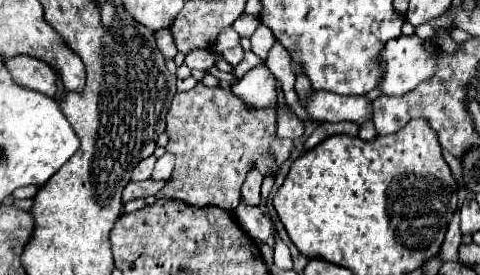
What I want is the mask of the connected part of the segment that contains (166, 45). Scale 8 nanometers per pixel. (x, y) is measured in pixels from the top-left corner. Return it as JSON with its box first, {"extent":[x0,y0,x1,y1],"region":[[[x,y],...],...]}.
{"extent":[155,28,178,59],"region":[[[163,28],[155,33],[158,49],[165,59],[174,59],[178,50],[172,37],[170,28]]]}

